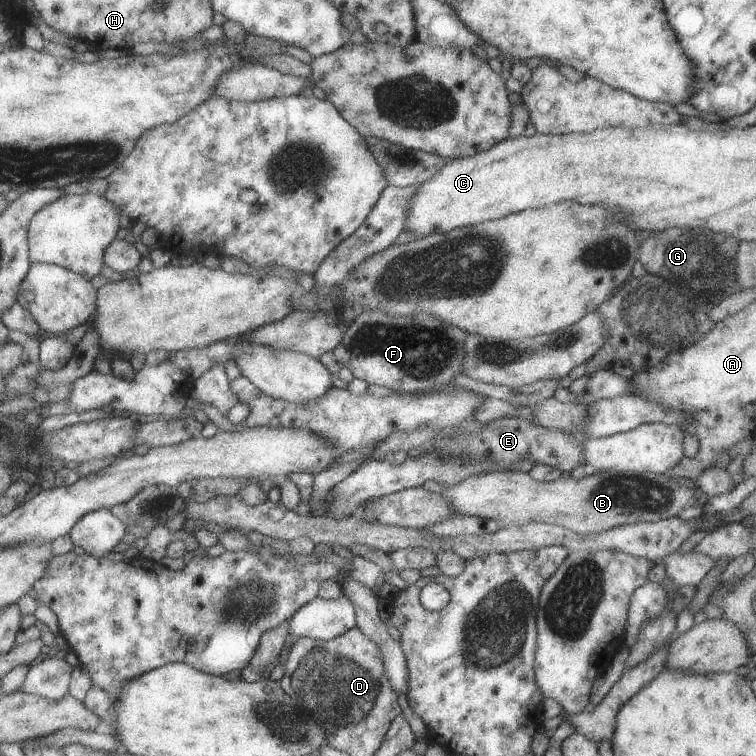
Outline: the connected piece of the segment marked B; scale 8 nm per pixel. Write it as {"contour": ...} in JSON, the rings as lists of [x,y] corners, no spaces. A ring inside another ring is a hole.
{"contour":[[[591,470],[582,479],[572,477],[540,482],[530,473],[490,472],[476,474],[456,486],[449,486],[443,495],[462,515],[496,520],[503,528],[546,523],[567,528],[576,534],[598,534],[616,526],[637,522],[658,522],[678,516],[685,508],[700,502],[698,487],[676,477],[658,473],[616,473]]]}

